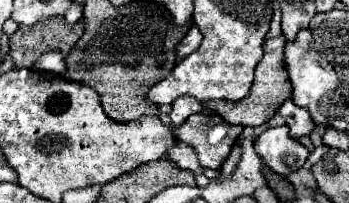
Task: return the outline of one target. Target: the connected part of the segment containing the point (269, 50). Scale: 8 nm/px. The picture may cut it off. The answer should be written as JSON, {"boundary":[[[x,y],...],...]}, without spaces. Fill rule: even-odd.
{"boundary":[[[278,35],[272,37],[264,43],[264,57],[256,67],[256,77],[254,83],[250,87],[248,97],[244,97],[242,101],[228,101],[228,99],[220,99],[220,101],[206,101],[202,103],[206,109],[218,113],[226,123],[230,125],[242,125],[242,127],[258,127],[268,123],[276,111],[280,109],[280,103],[292,97],[292,85],[288,79],[288,69],[286,69],[286,61],[284,61],[284,45],[286,45],[286,37]]]}

